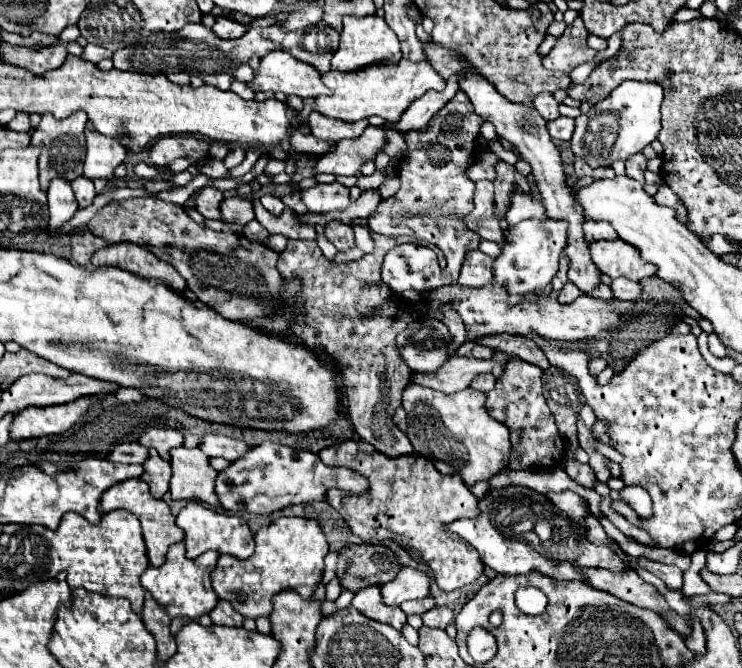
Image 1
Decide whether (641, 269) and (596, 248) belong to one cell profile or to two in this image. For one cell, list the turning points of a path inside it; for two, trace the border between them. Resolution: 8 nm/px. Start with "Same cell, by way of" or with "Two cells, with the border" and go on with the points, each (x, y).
Same cell, by way of (635, 263), (608, 257)

